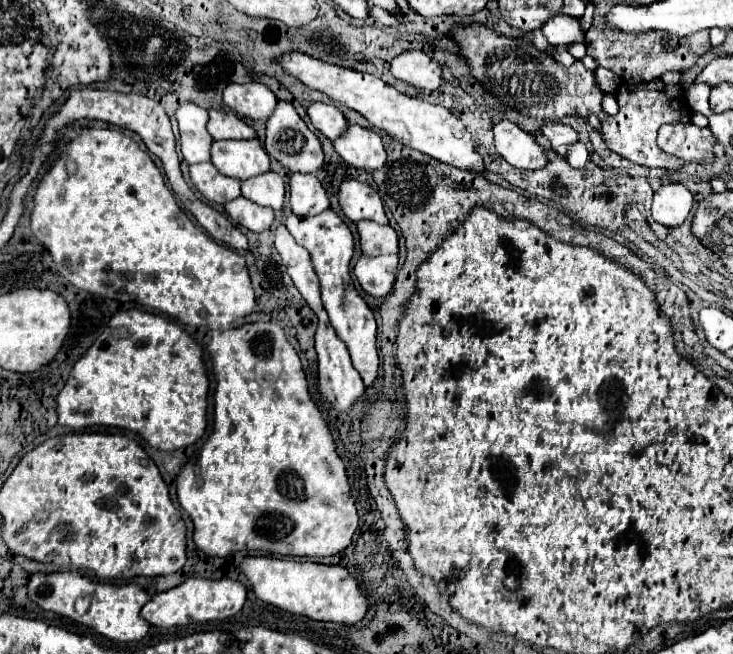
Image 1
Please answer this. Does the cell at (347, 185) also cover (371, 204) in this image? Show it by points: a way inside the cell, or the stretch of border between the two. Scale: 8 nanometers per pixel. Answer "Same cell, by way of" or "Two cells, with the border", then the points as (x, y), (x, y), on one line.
Same cell, by way of (359, 198)

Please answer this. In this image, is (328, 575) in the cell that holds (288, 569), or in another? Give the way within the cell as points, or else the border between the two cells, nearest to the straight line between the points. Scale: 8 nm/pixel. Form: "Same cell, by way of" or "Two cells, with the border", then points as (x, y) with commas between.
Same cell, by way of (308, 574)

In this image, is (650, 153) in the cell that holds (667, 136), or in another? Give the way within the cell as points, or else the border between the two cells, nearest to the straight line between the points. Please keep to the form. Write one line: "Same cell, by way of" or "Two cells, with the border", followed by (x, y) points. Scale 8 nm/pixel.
Two cells, with the border (686, 164), (685, 160), (660, 150), (656, 140), (658, 130), (664, 124), (692, 123)

